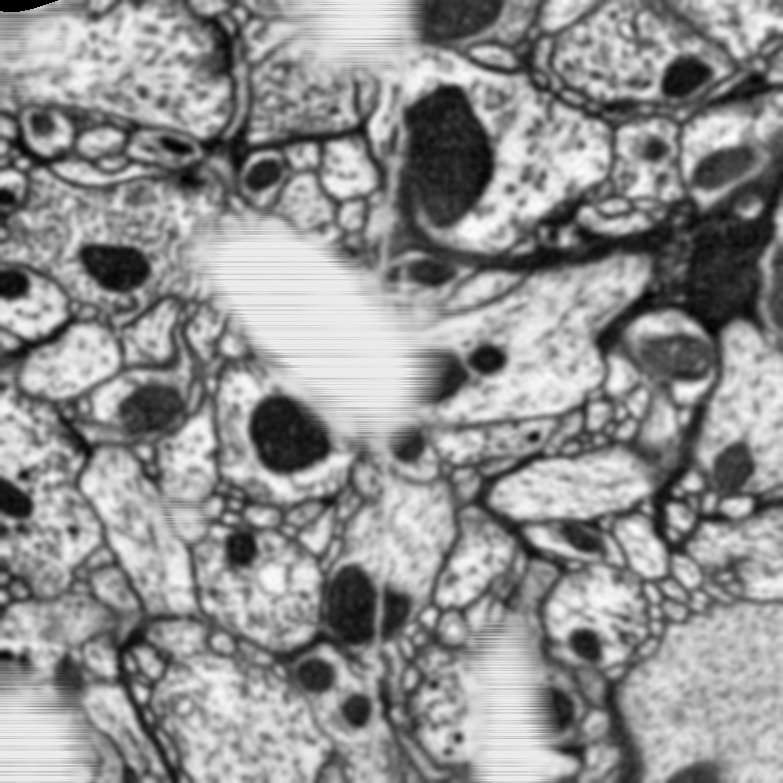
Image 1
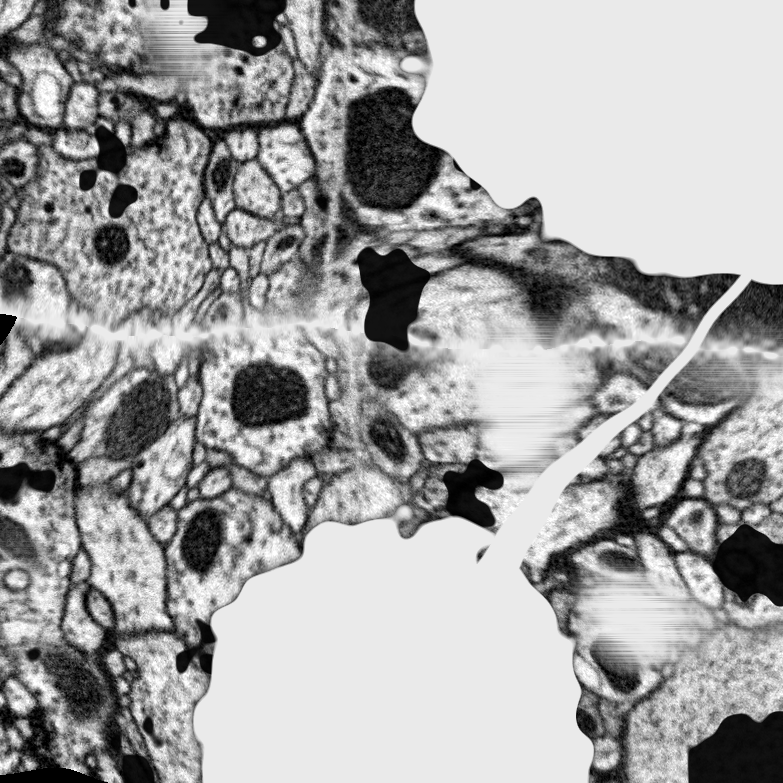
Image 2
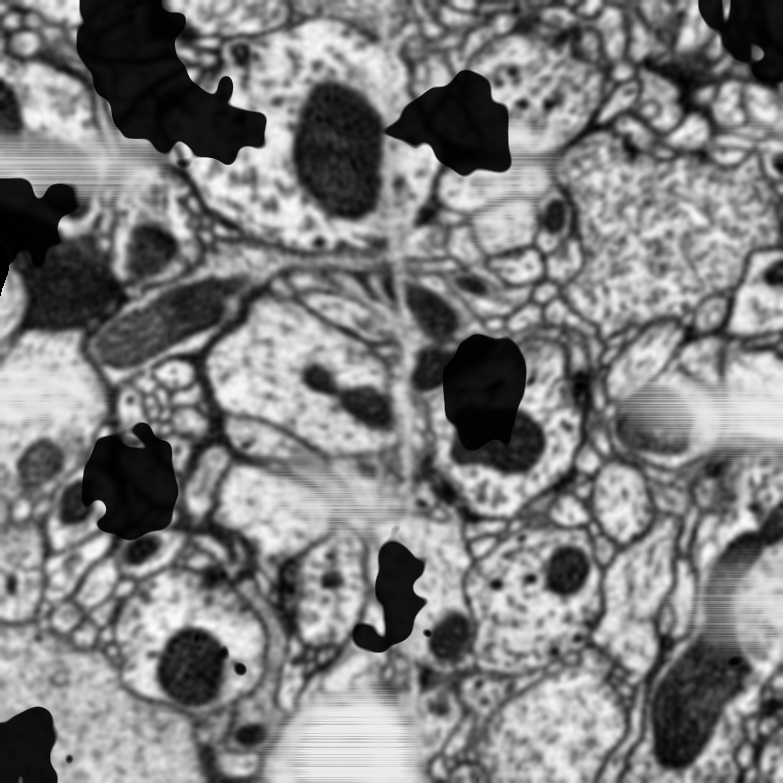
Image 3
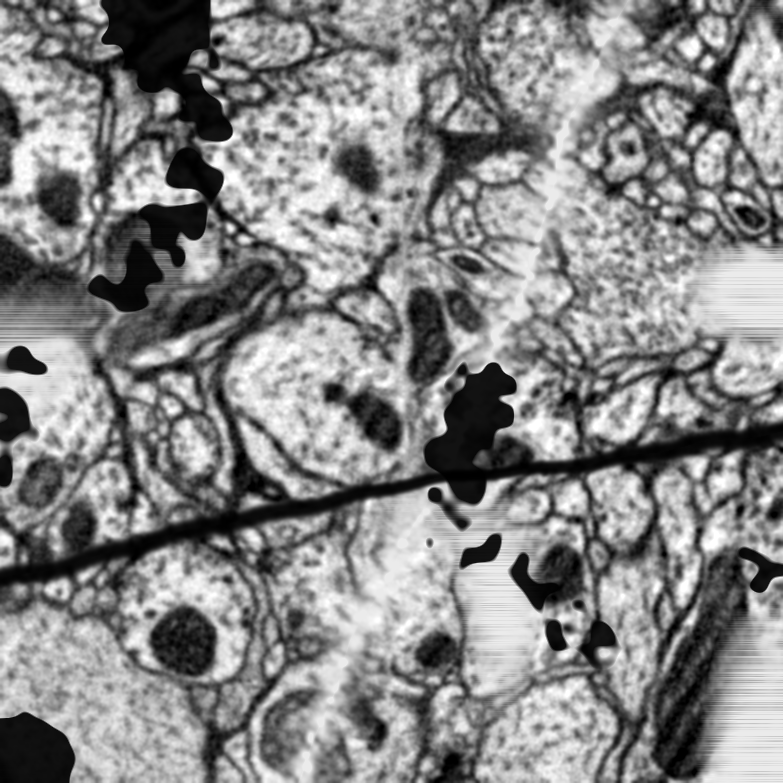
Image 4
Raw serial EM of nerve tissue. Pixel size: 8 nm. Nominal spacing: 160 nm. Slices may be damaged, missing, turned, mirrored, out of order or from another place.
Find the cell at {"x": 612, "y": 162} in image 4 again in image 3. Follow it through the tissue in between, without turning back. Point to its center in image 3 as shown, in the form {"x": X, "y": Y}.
{"x": 655, "y": 87}

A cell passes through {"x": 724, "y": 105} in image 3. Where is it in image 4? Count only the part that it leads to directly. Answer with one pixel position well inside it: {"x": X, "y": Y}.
{"x": 710, "y": 160}

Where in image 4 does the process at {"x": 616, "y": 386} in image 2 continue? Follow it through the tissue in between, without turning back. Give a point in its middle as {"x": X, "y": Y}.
{"x": 182, "y": 386}

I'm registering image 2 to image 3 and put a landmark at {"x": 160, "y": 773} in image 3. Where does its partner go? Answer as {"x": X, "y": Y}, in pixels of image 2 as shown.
{"x": 640, "y": 773}

